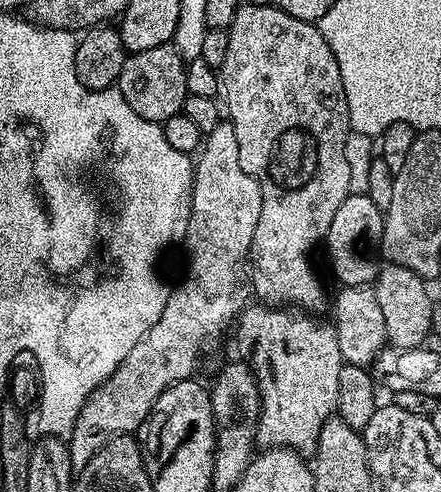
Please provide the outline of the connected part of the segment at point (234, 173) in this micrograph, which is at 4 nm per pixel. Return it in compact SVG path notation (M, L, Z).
M219 120L210 133L205 134L204 144L194 161L194 190L192 207L188 219L188 231L184 248L186 248L186 278L170 290L170 298L164 307L164 315L156 321L128 351L128 359L105 381L84 403L80 415L74 424L74 430L68 435L70 458L75 470L82 469L100 451L100 447L119 435L133 434L146 422L146 416L152 411L156 399L162 392L172 387L177 381L188 381L195 376L194 368L198 360L205 355L222 337L226 328L237 322L241 312L252 297L248 258L252 235L256 235L256 223L260 223L260 187L258 181L244 167L240 167L240 147L236 143L236 131L232 131L229 120Z

